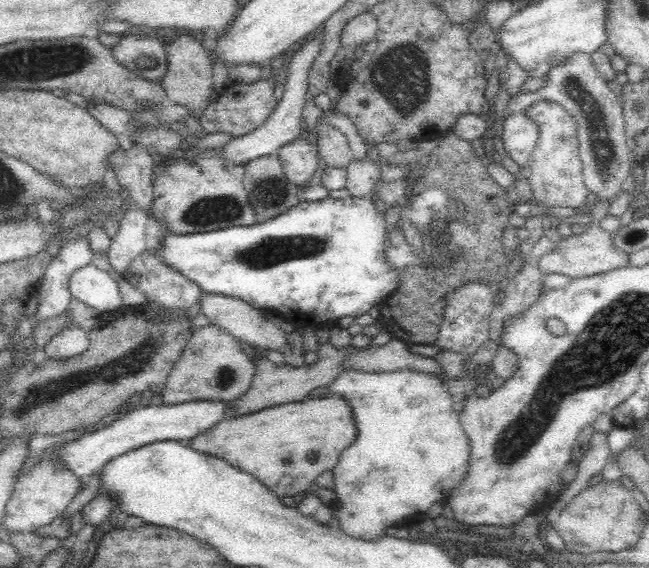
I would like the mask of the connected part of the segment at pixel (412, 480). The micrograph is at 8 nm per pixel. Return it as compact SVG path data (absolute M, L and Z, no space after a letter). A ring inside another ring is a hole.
M354 370L340 371L336 373L325 386L328 390L343 394L352 401L352 405L356 409L356 419L359 422L359 437L354 444L350 444L347 449L344 449L338 457L333 471L334 478L334 492L335 499L331 505L331 511L334 514L333 524L344 532L344 535L359 539L362 541L379 542L386 539L388 530L397 526L402 526L406 522L408 516L414 516L418 512L428 512L430 506L444 498L449 494L449 490L463 477L468 462L468 439L462 425L459 423L457 413L452 409L452 398L449 394L444 392L444 389L439 385L439 382L432 378L430 373L423 373L418 371L400 370L400 372L356 372Z

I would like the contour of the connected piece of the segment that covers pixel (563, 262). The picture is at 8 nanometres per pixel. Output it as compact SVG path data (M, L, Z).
M598 197L595 205L590 208L592 220L587 226L588 230L578 236L572 234L571 237L562 239L555 250L546 253L535 262L543 275L564 275L567 279L584 278L624 268L630 264L631 252L616 247L613 234L604 231L600 226L600 221L608 214L613 201L611 198Z

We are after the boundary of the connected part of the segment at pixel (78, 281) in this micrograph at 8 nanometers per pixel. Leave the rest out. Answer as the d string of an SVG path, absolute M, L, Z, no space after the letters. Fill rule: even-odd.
M93 263L76 270L70 276L69 290L70 294L99 313L114 312L124 306L120 284Z

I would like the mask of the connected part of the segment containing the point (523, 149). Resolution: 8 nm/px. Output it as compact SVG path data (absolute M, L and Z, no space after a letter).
M518 112L505 117L502 138L508 154L522 166L527 163L540 135L540 124L527 114Z

